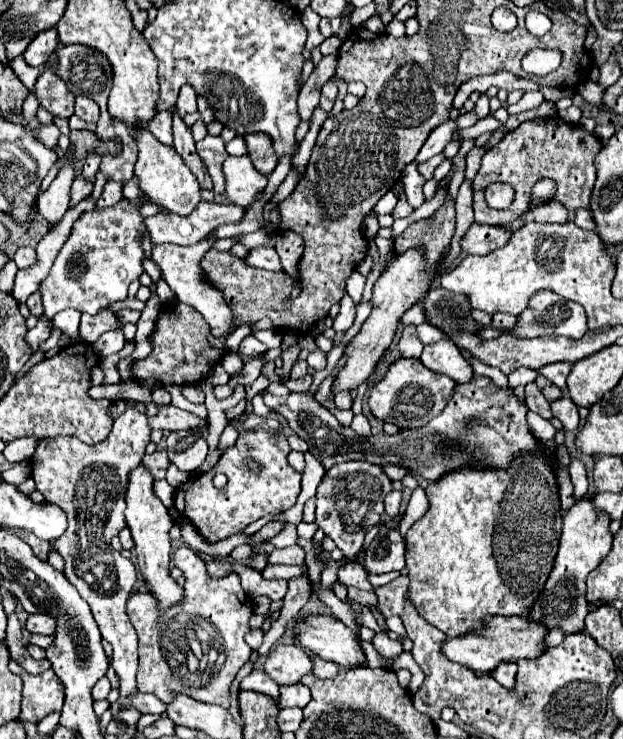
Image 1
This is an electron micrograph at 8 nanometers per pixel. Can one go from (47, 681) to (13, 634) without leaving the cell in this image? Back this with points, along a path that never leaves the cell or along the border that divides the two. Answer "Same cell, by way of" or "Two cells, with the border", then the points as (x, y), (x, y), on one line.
Two cells, with the border (10, 658), (12, 660), (15, 660), (26, 672), (29, 672), (30, 674), (36, 675), (51, 669)

